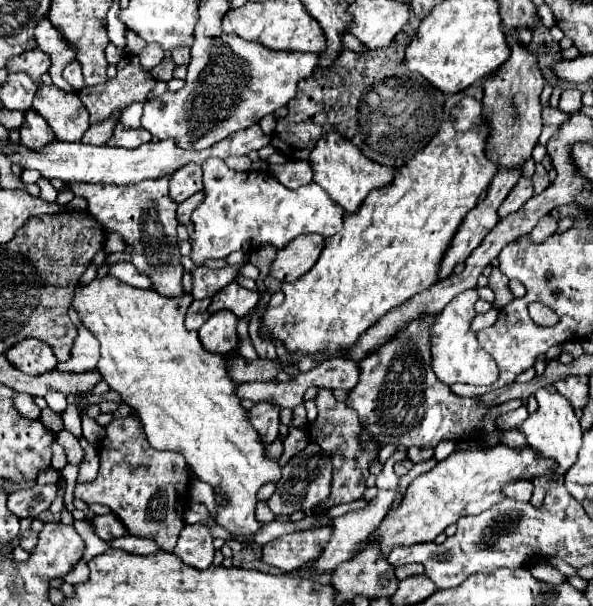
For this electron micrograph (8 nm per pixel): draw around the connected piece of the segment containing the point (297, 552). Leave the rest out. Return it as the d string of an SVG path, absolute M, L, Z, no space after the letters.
M332 525L318 527L310 531L300 531L292 535L282 535L262 547L262 559L286 573L318 559L324 545L332 537Z

